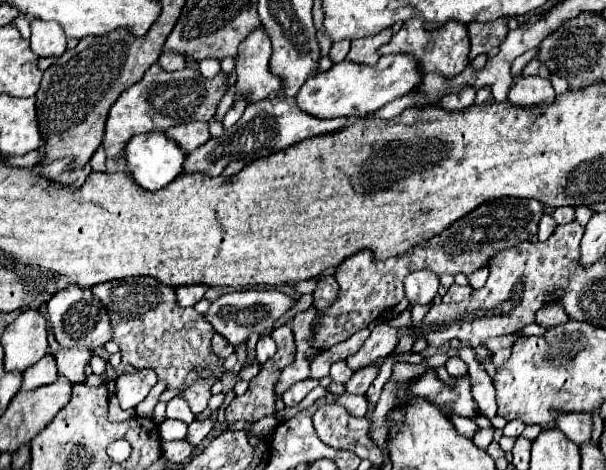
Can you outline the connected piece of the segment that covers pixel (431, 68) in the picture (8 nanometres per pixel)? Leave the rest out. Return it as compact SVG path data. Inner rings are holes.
M406 20L400 28L400 32L394 34L394 38L390 40L390 44L384 44L380 48L380 54L394 54L394 52L404 52L414 56L424 74L430 72L440 72L446 78L452 78L456 74L460 74L466 66L468 66L468 54L470 54L470 38L468 38L468 28L466 24L458 22L458 20L448 20L444 26L436 28L436 30L426 30L422 20Z

